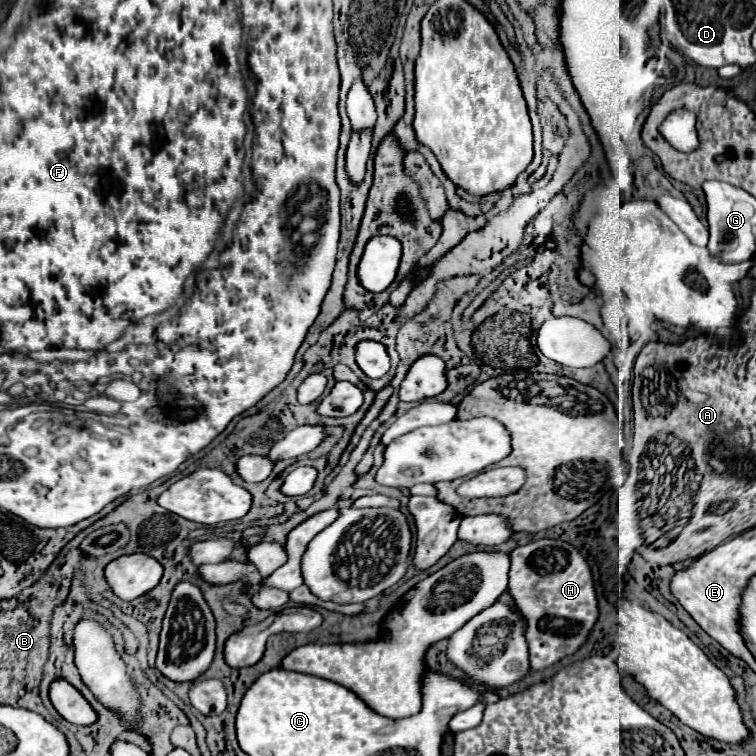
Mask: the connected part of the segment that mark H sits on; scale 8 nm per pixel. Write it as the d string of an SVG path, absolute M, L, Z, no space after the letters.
M539 539L533 543L527 543L523 547L517 547L511 551L511 571L509 571L509 593L521 611L521 615L527 621L527 647L529 647L529 661L533 669L545 669L565 655L575 653L587 633L591 631L593 623L597 621L597 599L595 599L595 587L591 579L591 569L587 561L581 557L581 553L559 539Z

